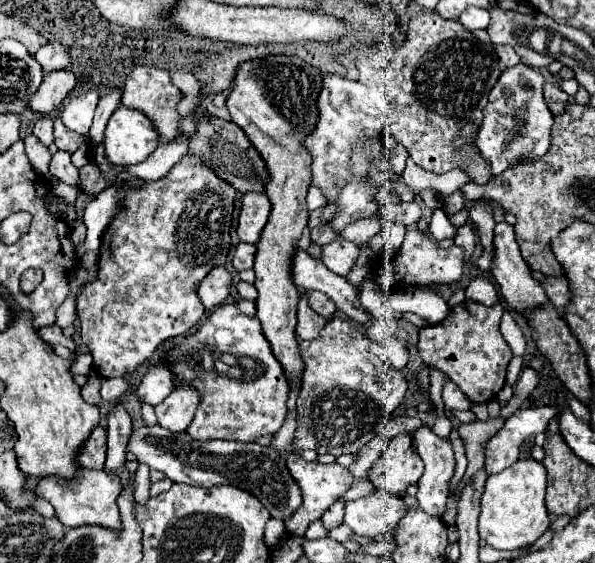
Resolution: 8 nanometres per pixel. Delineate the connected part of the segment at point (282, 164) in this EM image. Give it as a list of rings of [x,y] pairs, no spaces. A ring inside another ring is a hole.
[[[267,56],[259,60],[243,62],[237,70],[235,86],[227,98],[227,108],[231,120],[243,128],[251,144],[265,158],[271,182],[267,184],[267,198],[271,200],[271,216],[263,234],[257,242],[255,254],[255,288],[259,292],[257,318],[263,324],[263,334],[267,336],[275,358],[285,368],[289,382],[301,378],[303,362],[299,358],[297,336],[295,336],[295,312],[301,298],[299,288],[293,284],[293,256],[299,250],[297,242],[303,228],[307,226],[307,204],[305,196],[311,184],[311,164],[313,156],[305,152],[301,140],[313,132],[317,126],[317,96],[321,92],[323,74],[311,64],[295,56]]]

